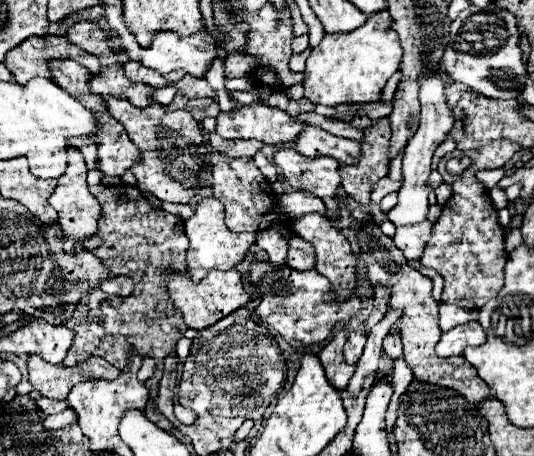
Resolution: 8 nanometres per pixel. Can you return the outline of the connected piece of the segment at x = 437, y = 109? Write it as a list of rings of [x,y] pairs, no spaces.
[[[425,72],[419,78],[419,84],[421,84],[421,90],[419,90],[421,124],[419,124],[417,134],[409,140],[409,144],[405,148],[405,154],[403,154],[403,168],[401,168],[403,186],[399,188],[399,204],[387,214],[389,220],[397,226],[417,224],[417,222],[423,222],[427,218],[427,210],[429,210],[427,180],[429,180],[429,174],[431,174],[431,158],[433,158],[435,148],[445,140],[447,130],[451,130],[453,122],[455,122],[453,110],[449,108],[447,98],[445,98],[445,86],[441,82],[441,76],[433,74],[433,72]]]

